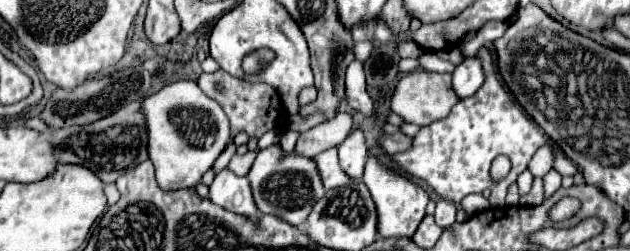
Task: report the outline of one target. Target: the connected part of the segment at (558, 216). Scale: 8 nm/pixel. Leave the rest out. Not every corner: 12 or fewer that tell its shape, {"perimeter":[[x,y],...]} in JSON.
{"perimeter":[[564,197],[554,210],[552,220],[570,218],[580,209],[580,202],[572,197]]}

